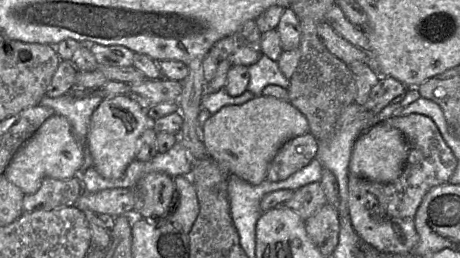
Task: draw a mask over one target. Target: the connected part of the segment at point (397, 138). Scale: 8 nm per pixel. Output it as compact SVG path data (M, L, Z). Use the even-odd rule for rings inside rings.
M379 121L361 133L356 140L349 162L349 172L372 182L393 182L403 172L408 152L409 146L402 132L384 121Z

